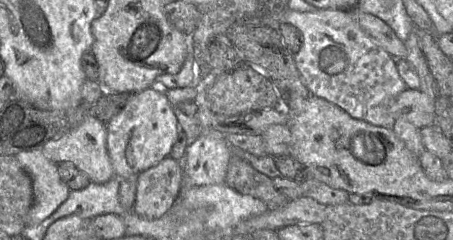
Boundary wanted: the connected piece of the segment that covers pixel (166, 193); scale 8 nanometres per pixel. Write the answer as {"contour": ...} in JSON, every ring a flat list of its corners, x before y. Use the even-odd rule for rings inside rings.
{"contour":[[170,156,138,174,132,211,145,219,163,216,173,205,183,183,181,163]]}

